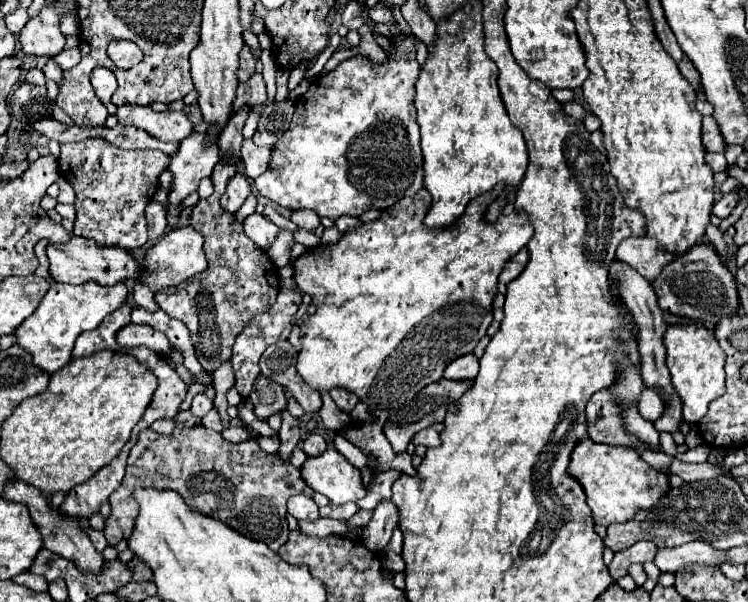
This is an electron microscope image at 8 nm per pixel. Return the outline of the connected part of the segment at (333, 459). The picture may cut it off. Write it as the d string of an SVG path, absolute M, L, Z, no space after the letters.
M328 448L314 458L306 458L300 474L314 492L324 494L334 504L358 502L366 496L360 470L336 448Z

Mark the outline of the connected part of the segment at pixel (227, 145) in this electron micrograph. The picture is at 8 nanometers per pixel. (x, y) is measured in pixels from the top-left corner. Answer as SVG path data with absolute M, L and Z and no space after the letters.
M244 106L238 114L234 114L230 118L230 122L226 124L226 130L222 130L220 138L218 138L218 146L220 146L220 154L224 156L226 152L234 152L240 154L240 146L242 146L242 126L248 118L250 108Z

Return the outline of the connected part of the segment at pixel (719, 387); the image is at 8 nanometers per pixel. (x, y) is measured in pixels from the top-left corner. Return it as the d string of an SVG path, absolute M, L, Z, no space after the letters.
M668 326L664 334L666 342L666 368L670 370L672 386L682 400L682 418L688 424L696 424L706 416L708 404L724 394L724 362L726 354L718 346L718 340L704 326Z

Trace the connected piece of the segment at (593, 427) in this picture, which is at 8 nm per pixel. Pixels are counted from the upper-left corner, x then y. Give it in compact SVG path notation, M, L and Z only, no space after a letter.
M600 390L590 398L590 402L586 404L586 416L588 436L594 442L646 450L642 442L634 442L634 438L630 438L630 434L622 430L622 414L618 414L618 406L610 402L608 390Z

